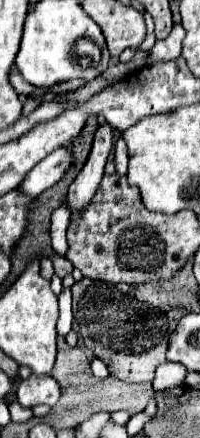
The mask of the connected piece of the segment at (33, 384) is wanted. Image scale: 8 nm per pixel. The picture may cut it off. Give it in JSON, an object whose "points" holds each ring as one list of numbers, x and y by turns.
{"points":[[31,375,29,379,23,379,17,387,17,401,23,407,37,407,37,405,49,405,53,407,59,399,59,385,53,377,37,377]]}

